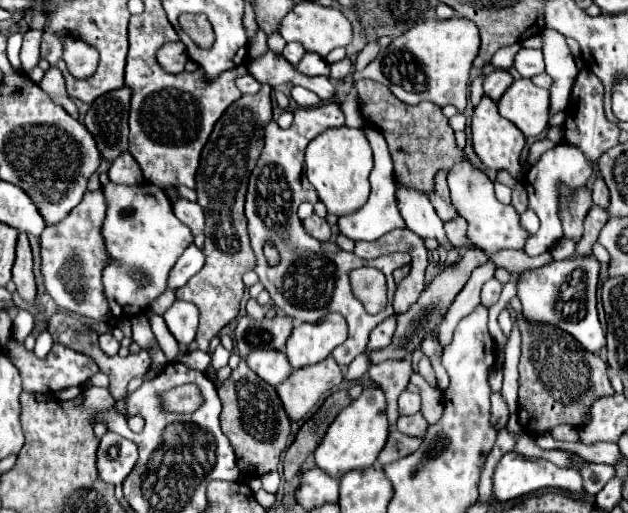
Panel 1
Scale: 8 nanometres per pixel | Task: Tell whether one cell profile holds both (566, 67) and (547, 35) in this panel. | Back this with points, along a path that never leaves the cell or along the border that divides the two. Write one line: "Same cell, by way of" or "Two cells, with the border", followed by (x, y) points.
Same cell, by way of (556, 52)

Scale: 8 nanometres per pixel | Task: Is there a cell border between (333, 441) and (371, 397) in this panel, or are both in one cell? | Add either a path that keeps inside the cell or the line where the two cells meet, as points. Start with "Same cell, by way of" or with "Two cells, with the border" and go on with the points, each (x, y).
Same cell, by way of (356, 435)

